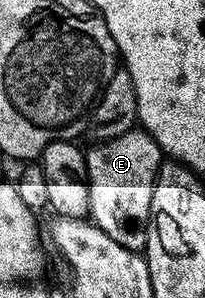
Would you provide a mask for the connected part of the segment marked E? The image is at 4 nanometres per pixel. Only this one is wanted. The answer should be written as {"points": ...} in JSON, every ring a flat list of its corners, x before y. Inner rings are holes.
{"points":[[134,129,90,148,85,151,85,168,89,171,88,218,119,245,144,252,153,190,163,162,161,146,144,129]]}

